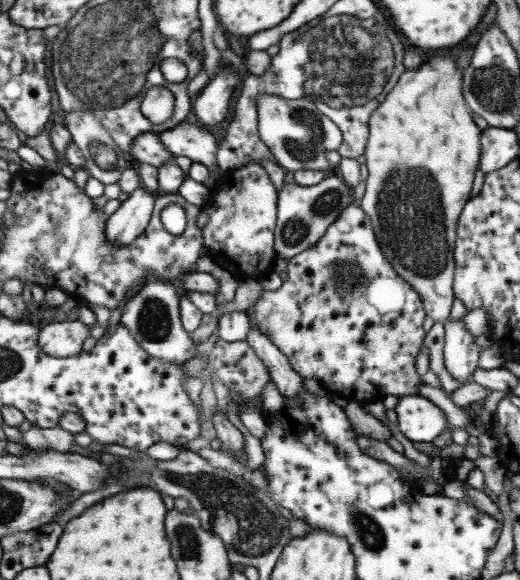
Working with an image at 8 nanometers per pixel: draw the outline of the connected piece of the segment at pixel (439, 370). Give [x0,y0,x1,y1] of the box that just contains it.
[422,323,473,394]

